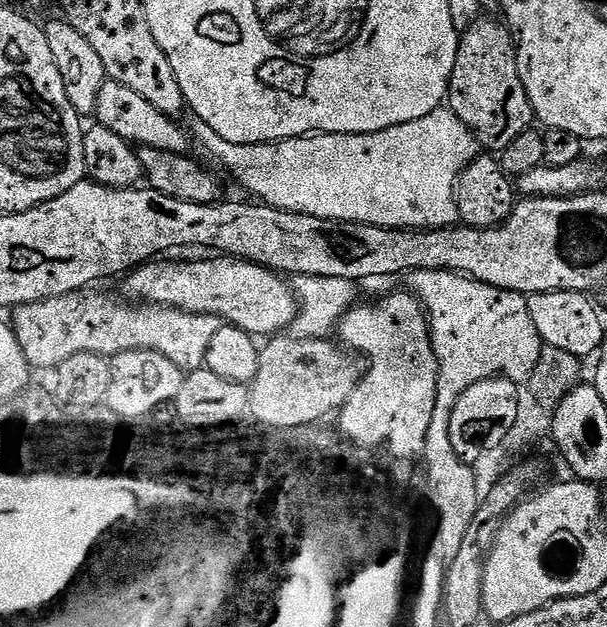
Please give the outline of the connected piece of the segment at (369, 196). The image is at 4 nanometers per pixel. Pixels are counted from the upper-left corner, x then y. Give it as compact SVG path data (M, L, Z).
M441 108L430 112L430 116L422 116L422 120L410 120L410 124L398 124L394 128L386 128L382 132L370 132L369 134L314 134L307 138L286 138L283 142L263 142L262 144L230 144L230 140L222 140L210 124L206 124L201 118L193 117L190 134L196 138L255 196L263 205L278 207L282 211L292 211L295 214L318 216L319 219L332 219L335 222L364 223L374 227L390 227L393 230L433 229L457 225L460 219L456 202L456 182L465 166L469 166L478 157L478 143L475 136L458 120L453 110Z

